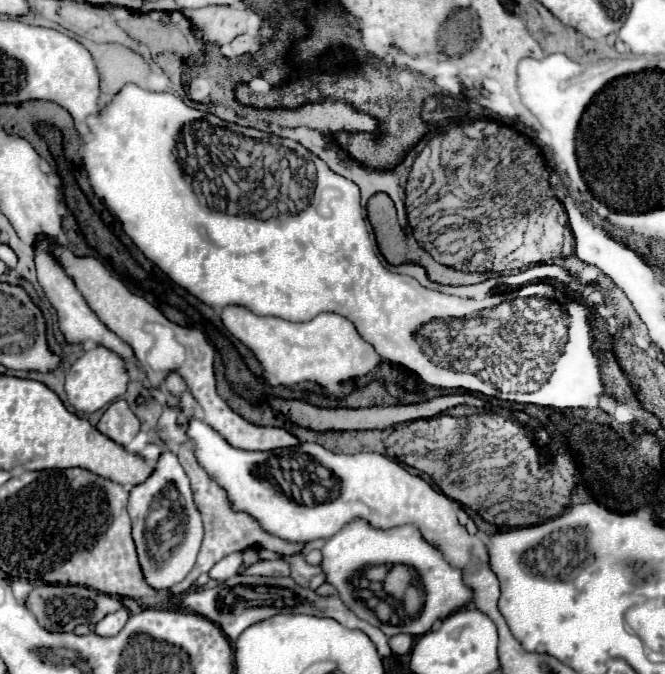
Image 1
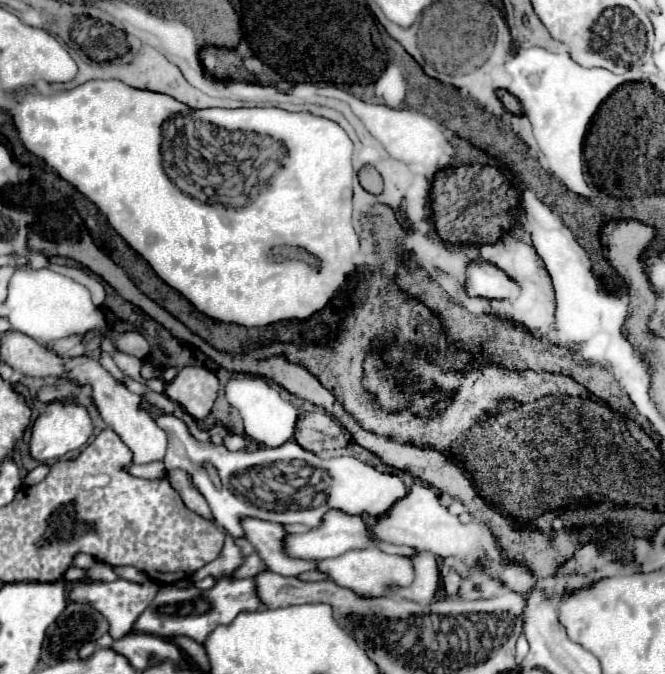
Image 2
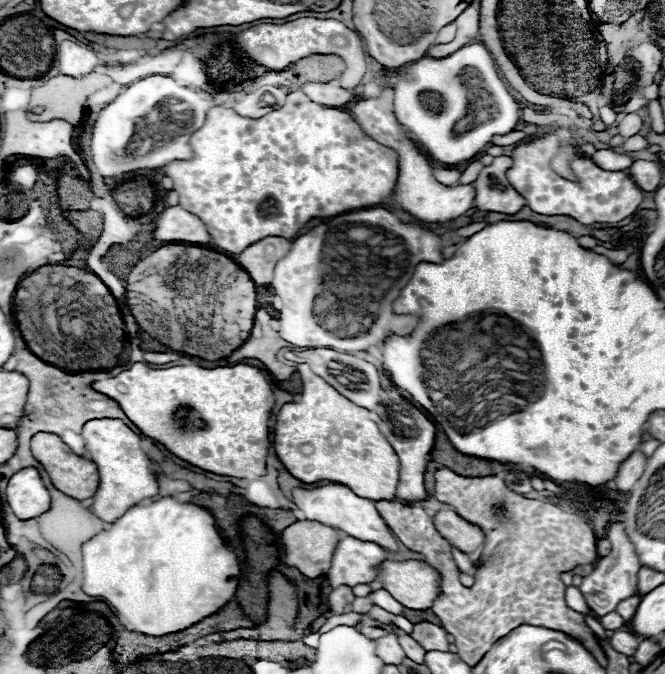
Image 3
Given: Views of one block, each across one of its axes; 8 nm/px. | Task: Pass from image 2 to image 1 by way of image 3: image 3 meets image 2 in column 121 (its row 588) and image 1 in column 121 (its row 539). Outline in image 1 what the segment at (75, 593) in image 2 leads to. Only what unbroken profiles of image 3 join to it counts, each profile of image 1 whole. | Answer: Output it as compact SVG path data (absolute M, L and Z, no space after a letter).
M122 608L122 610L116 610L116 612L104 616L104 618L96 624L94 632L96 632L98 636L114 636L114 634L118 634L118 630L122 630L122 626L126 624L126 612L128 612L128 610Z

